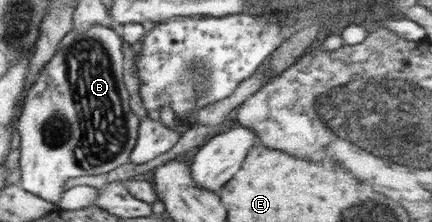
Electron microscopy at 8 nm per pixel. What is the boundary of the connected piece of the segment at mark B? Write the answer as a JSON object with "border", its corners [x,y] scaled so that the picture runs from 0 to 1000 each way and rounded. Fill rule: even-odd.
{"border":[[[222,108],[204,131],[167,131],[134,198],[132,234],[111,293],[88,329],[63,410],[37,554],[46,608],[44,752],[51,851],[102,905],[134,919],[146,887],[148,824],[157,806],[262,779],[269,752],[299,730],[322,613],[326,545],[310,509],[301,518],[301,419],[282,351],[285,306],[294,293],[282,189],[278,158],[248,113]]]}

